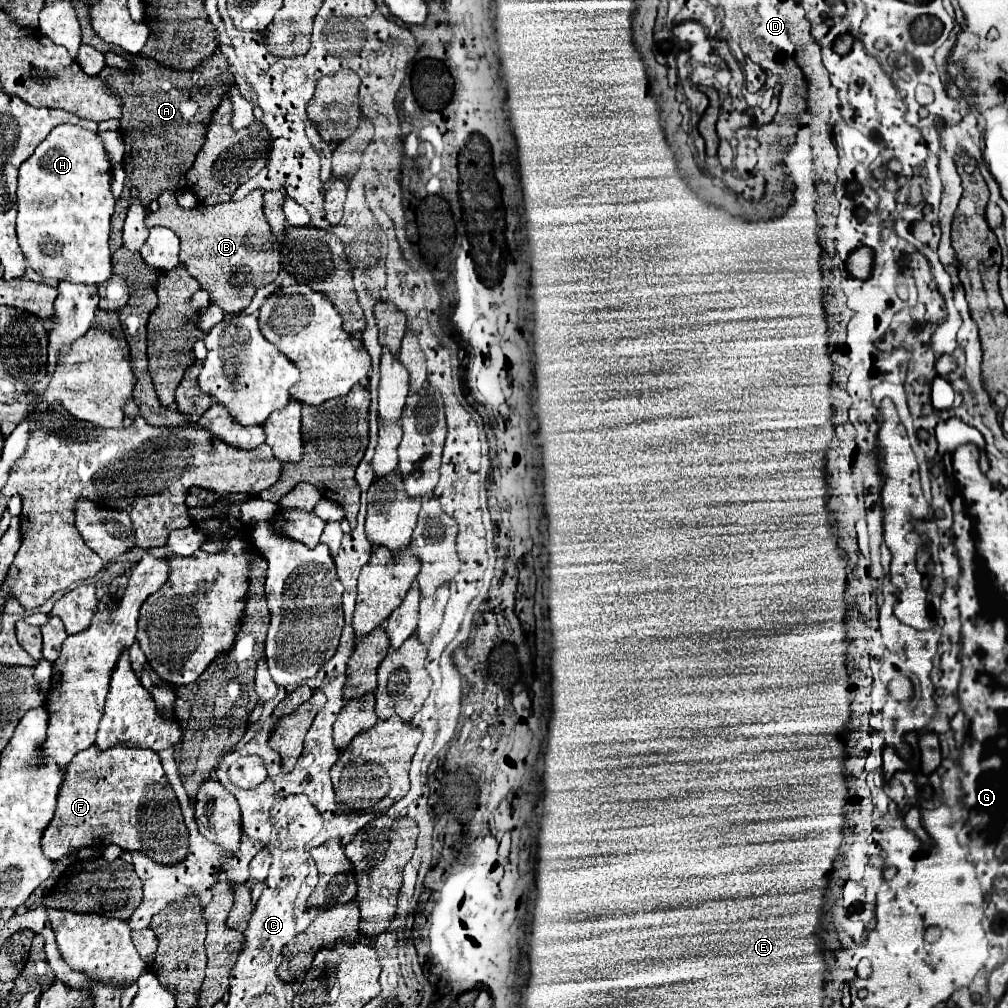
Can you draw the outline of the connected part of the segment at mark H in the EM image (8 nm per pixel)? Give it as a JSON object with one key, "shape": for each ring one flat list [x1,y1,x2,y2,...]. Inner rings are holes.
{"shape":[[58,125,36,147,18,175,18,241,28,265,46,279,104,283,112,277,108,247,116,199,110,189,112,163,98,133,78,125]]}

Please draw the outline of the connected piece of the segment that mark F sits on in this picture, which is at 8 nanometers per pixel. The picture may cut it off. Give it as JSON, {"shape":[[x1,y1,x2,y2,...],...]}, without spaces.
{"shape":[[116,745,112,749,98,751,96,747,90,747,80,751,66,767,66,781,58,795,56,815,42,837,44,855,50,861,58,861,60,857,78,849,104,849,112,843,124,851,140,851,162,865,176,865,188,857,188,827,184,823,178,799,164,775,160,759,150,749]]}

